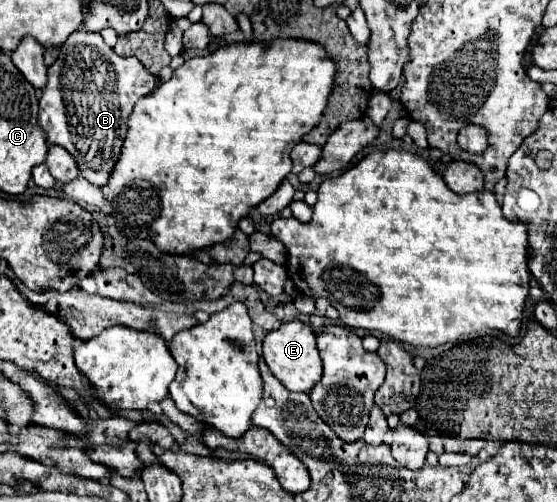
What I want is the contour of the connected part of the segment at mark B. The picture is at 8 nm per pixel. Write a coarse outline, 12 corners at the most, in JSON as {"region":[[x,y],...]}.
{"region":[[101,34],[61,44],[39,126],[93,186],[157,80]]}

